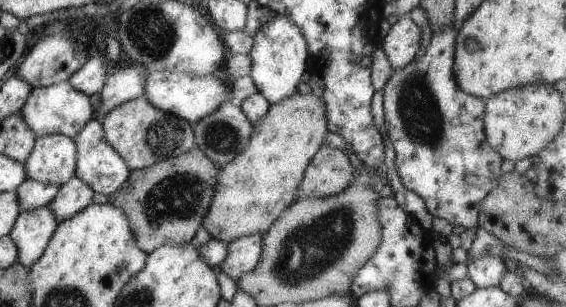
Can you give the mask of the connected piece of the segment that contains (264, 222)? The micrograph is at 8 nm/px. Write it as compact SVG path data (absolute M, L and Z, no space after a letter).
M297 92L275 105L270 105L265 117L254 123L253 135L243 153L222 167L217 177L213 201L201 225L212 238L228 244L243 236L267 233L273 222L297 199L296 193L307 165L318 153L328 132L325 101L315 93Z

